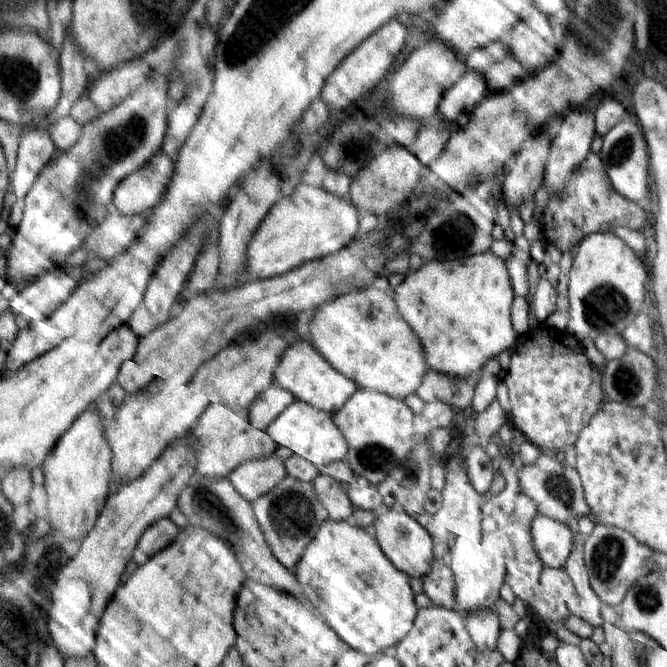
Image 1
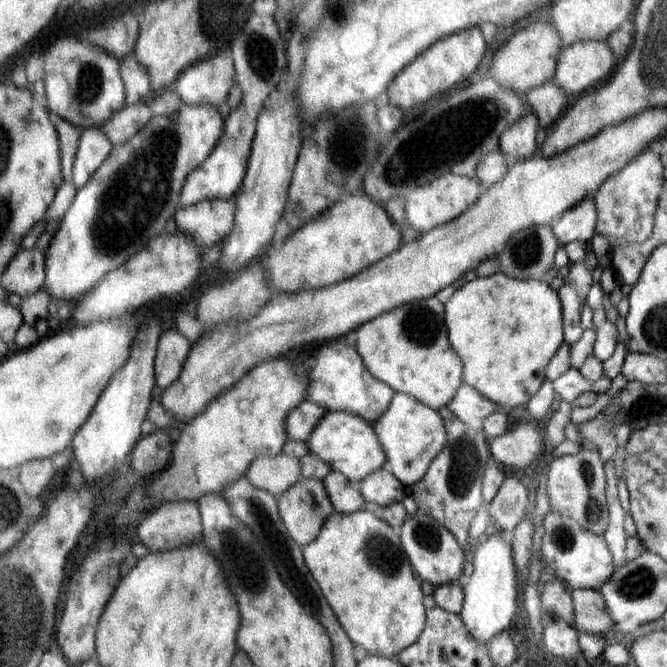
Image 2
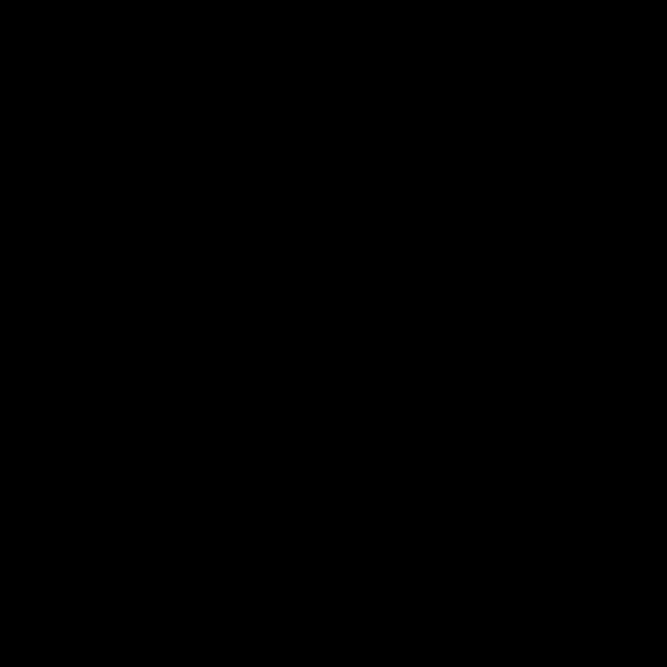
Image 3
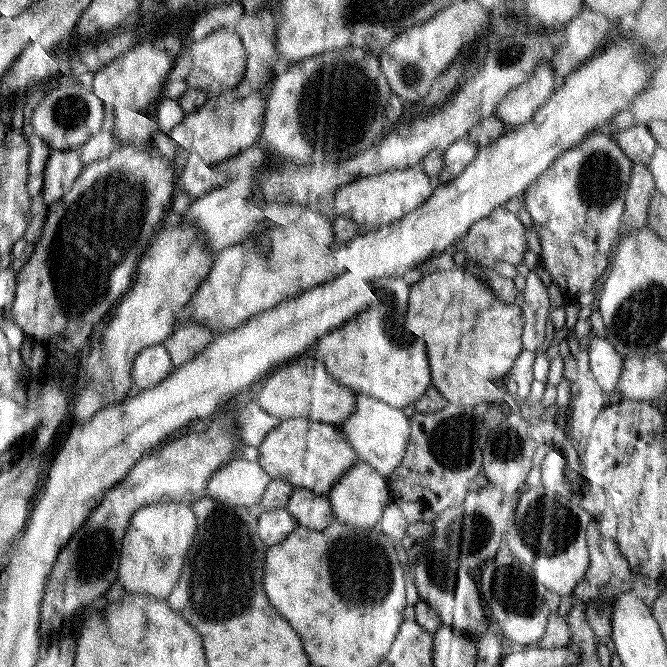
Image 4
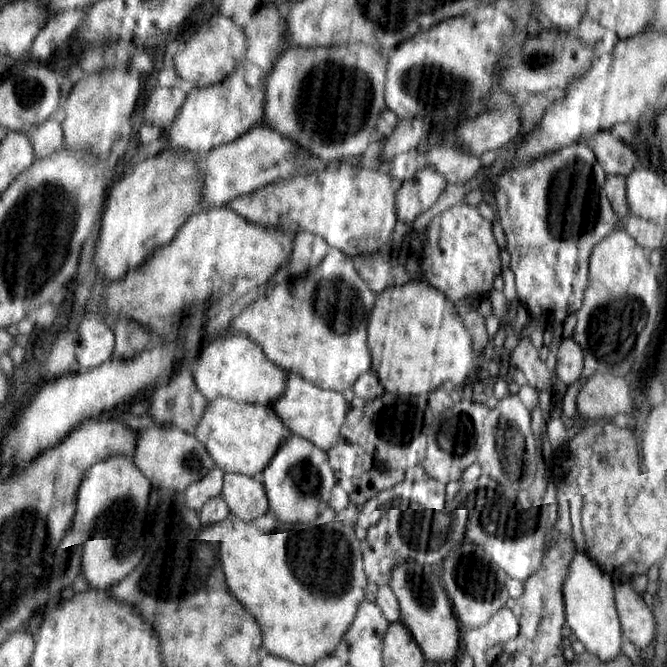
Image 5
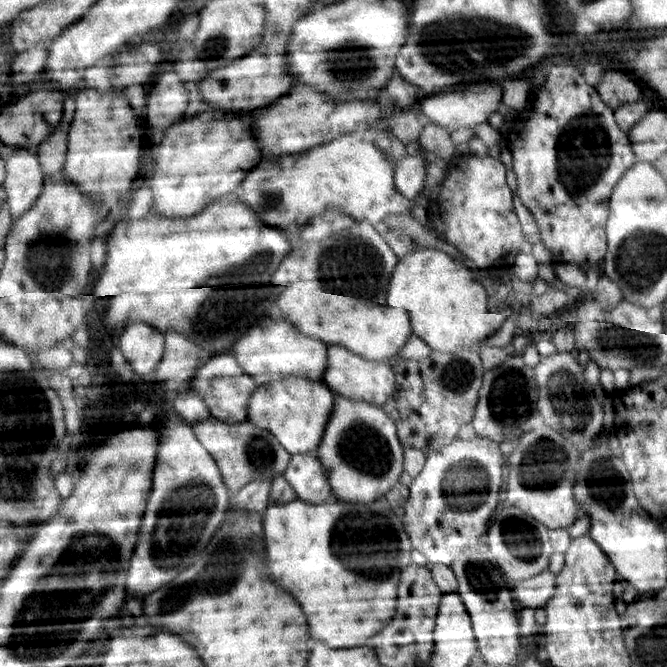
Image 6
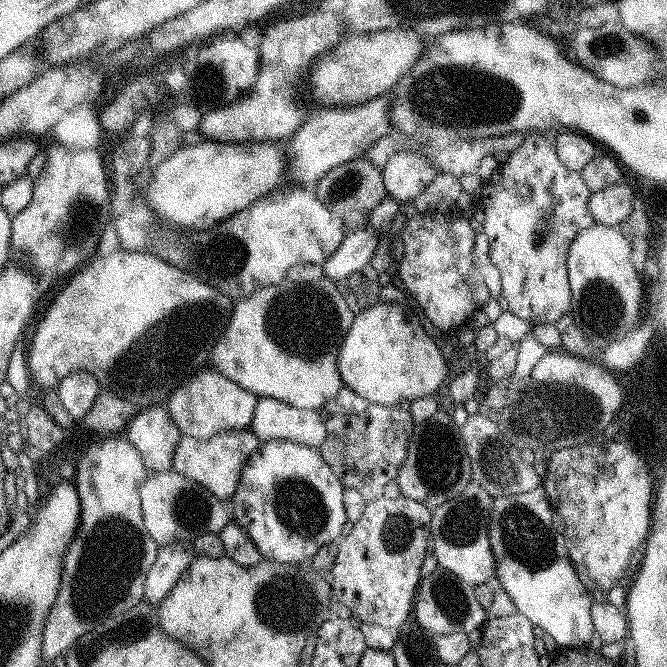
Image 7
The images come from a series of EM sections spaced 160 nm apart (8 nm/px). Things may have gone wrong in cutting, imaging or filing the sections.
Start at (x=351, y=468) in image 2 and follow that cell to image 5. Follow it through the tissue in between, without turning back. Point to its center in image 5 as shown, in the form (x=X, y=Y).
(x=242, y=438)

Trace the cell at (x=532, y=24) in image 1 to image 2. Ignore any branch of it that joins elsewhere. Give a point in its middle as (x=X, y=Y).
(x=582, y=65)

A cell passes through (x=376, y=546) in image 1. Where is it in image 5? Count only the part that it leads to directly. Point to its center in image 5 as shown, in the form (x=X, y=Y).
(x=306, y=578)

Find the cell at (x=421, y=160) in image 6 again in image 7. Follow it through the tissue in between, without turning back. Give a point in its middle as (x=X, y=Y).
(x=356, y=251)

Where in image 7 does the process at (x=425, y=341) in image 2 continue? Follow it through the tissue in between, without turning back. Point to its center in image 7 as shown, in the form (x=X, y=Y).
(x=285, y=343)

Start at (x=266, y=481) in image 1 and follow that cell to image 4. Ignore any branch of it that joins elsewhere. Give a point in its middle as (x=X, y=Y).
(x=242, y=483)

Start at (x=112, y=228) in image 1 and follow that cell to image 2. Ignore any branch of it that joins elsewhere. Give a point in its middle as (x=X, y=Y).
(x=209, y=222)

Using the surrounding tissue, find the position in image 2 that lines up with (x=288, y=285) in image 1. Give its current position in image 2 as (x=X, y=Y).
(x=343, y=287)

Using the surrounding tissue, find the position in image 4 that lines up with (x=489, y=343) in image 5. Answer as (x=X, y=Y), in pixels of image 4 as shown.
(x=518, y=332)

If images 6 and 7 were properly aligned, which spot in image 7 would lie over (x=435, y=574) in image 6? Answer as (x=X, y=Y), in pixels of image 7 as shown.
(x=360, y=628)

